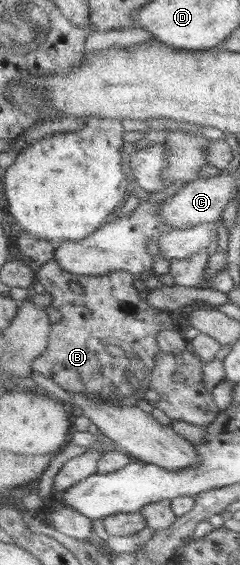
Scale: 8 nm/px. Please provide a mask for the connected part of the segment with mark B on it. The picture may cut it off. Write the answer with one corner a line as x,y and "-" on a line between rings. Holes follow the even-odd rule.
57,260
41,267
38,281
54,296
52,308
63,316
62,322
54,322
48,351
34,362
34,372
53,382
70,394
84,394
114,406
136,406
140,400
146,400
146,392
154,382
154,370
158,365
158,356
162,354
158,334
164,330
180,330
172,312
162,311
152,306
143,290
138,290
134,282
135,274
130,270
117,270
108,274
74,274
67,271
-
80,282
85,292
78,294
72,290
72,284

